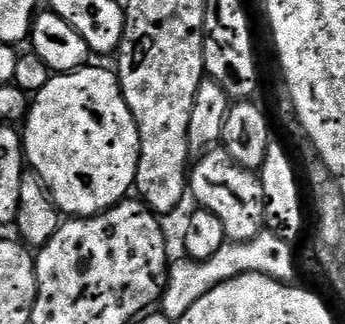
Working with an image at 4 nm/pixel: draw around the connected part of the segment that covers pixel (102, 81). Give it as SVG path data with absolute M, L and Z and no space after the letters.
M84 66L76 72L52 75L49 83L34 93L27 119L21 128L23 154L30 171L37 173L60 213L67 218L101 214L114 204L128 199L135 187L139 127L125 102L118 75L112 69L110 72L107 68L91 67Z

